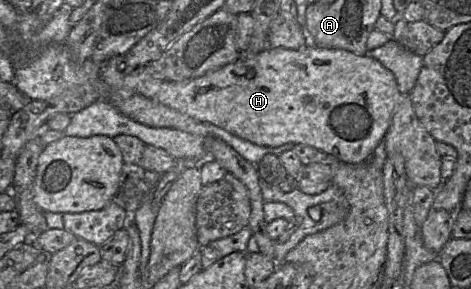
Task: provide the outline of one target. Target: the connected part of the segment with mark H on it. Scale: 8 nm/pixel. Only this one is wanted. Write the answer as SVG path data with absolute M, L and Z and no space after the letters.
M309 42L299 49L287 49L281 47L268 47L255 56L242 56L222 68L208 72L207 74L181 82L171 82L154 78L146 67L139 67L132 73L123 78L121 89L112 91L111 94L119 95L122 98L129 98L134 94L158 101L168 107L178 110L198 121L218 126L231 134L242 139L248 140L254 144L266 147L278 147L284 144L305 144L315 147L328 155L335 156L339 161L348 164L366 163L372 156L375 148L384 139L393 116L393 113L399 104L402 93L399 91L394 74L385 68L378 60L368 55L357 55L353 52L337 48L323 48Z

